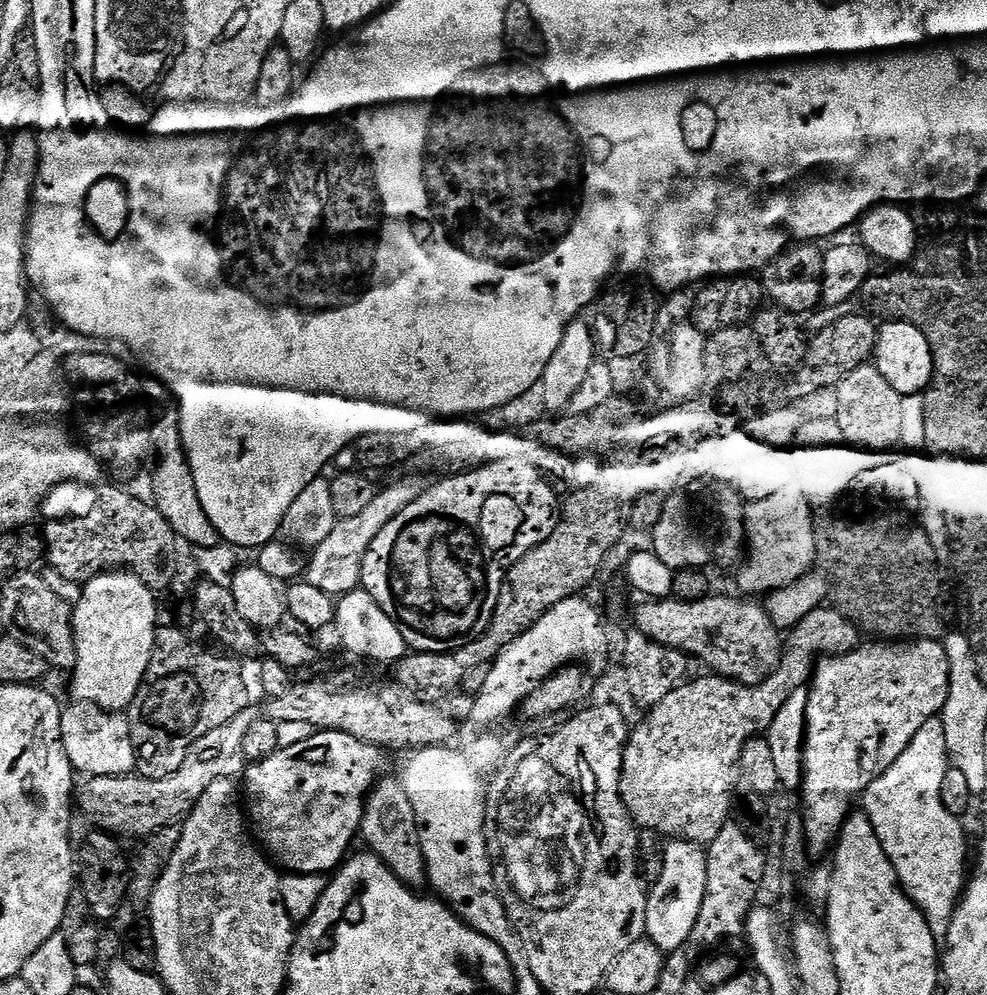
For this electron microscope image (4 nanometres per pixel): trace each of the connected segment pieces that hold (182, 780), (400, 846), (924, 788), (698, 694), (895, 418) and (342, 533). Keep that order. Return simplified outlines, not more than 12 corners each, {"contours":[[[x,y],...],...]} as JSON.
{"contours":[[[255,706],[202,734],[161,780],[91,777],[81,808],[109,834],[179,825],[243,777]],[[399,779],[364,801],[367,851],[413,890],[426,862],[414,808]],[[946,730],[914,734],[862,797],[901,888],[938,938],[966,887],[942,806]],[[832,606],[761,684],[689,679],[631,729],[637,829],[707,846],[748,740],[862,633]],[[867,362],[836,386],[836,431],[869,452],[900,444],[904,397]],[[423,479],[381,487],[337,520],[302,576],[339,598],[361,587],[370,542],[426,491]]]}

